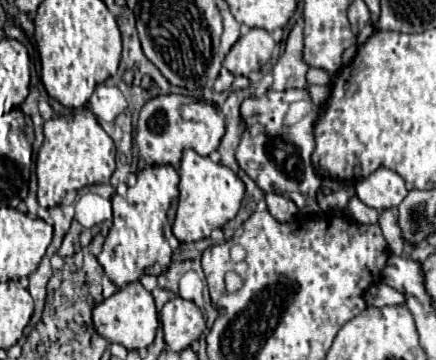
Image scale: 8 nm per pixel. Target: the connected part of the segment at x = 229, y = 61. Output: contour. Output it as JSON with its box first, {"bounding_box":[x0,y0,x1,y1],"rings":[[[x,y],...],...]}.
{"bounding_box":[224,28,276,76],"rings":[[[250,28],[230,48],[230,52],[224,58],[224,66],[230,72],[248,76],[254,70],[260,70],[270,60],[274,46],[276,46],[276,42],[268,30]]]}

